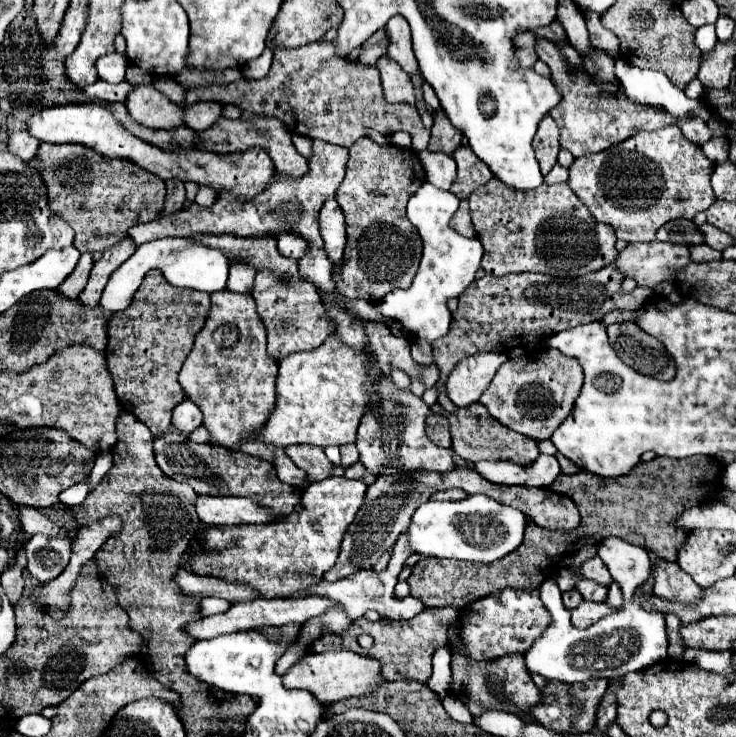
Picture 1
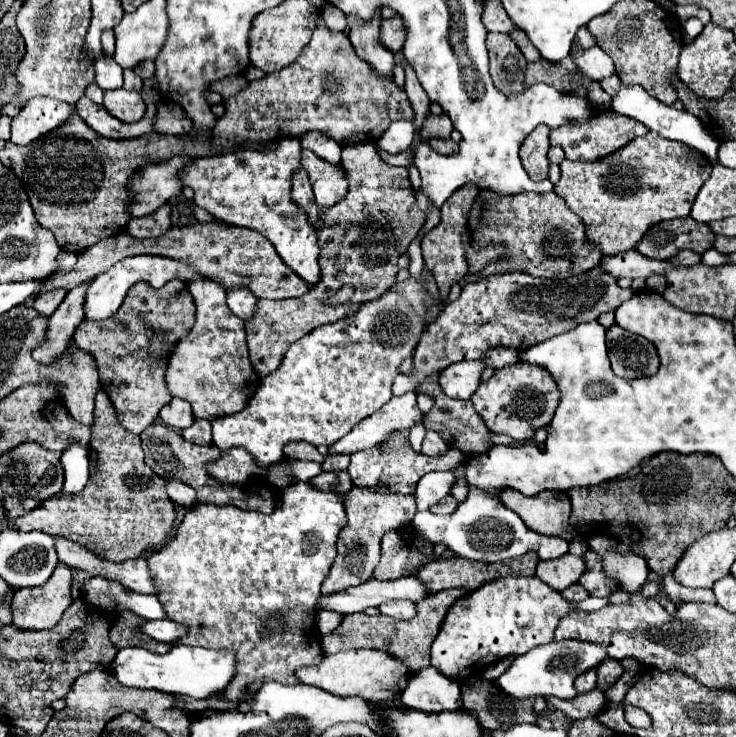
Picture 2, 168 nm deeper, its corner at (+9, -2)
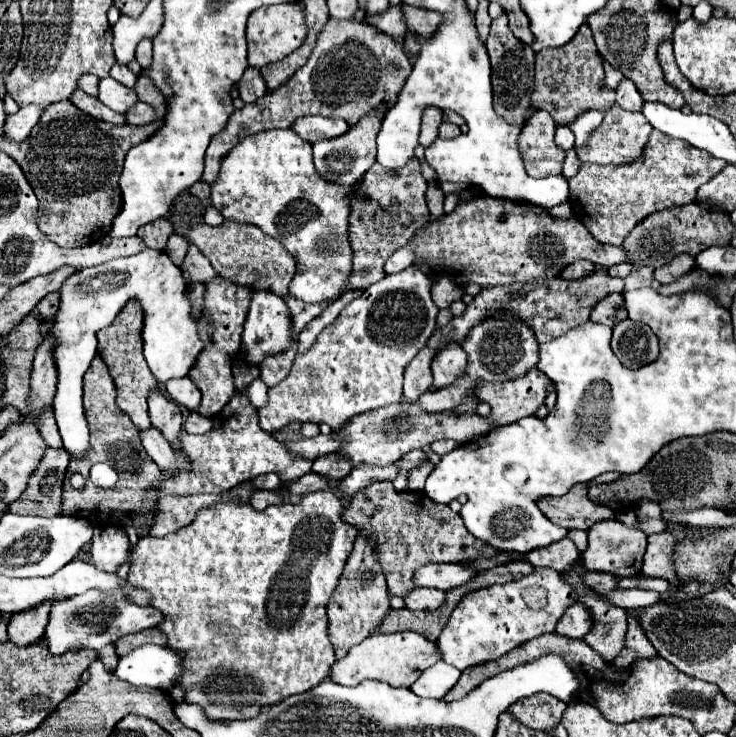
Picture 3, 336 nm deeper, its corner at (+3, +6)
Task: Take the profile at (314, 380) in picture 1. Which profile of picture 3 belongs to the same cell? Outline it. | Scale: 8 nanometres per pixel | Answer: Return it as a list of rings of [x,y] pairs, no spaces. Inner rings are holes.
[[[411,265],[399,273],[387,275],[379,283],[365,289],[361,297],[353,299],[347,307],[343,307],[337,319],[317,335],[311,349],[295,357],[289,375],[283,381],[279,381],[275,387],[269,387],[267,405],[257,409],[259,427],[267,433],[275,433],[299,421],[315,425],[327,423],[333,431],[339,431],[339,427],[347,425],[353,417],[361,413],[399,403],[403,397],[401,375],[405,367],[411,363],[411,359],[419,353],[419,349],[425,347],[427,339],[433,335],[437,327],[435,317],[439,309],[429,293],[431,283],[433,281],[427,279],[427,275],[419,267]]]

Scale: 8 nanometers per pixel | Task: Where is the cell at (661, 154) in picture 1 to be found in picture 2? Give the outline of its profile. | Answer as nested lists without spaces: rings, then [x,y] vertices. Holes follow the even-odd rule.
[[[649,131],[647,135],[633,139],[627,147],[615,151],[613,155],[607,155],[593,163],[573,163],[563,159],[561,179],[555,185],[555,193],[563,197],[567,207],[583,221],[587,241],[591,241],[593,247],[601,249],[601,253],[615,255],[619,251],[633,249],[651,225],[665,219],[687,217],[695,201],[695,195],[699,193],[699,187],[705,183],[705,179],[709,179],[711,169],[713,165],[709,163],[709,159],[705,159],[705,155],[693,151],[687,145],[663,139],[657,133]]]

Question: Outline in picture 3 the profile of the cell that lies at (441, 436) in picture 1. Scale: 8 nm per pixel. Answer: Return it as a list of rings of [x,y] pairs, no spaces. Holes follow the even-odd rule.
[[[441,439],[441,441],[431,443],[431,449],[433,449],[437,455],[447,455],[447,453],[451,453],[455,447],[457,447],[457,443],[451,441],[451,439]]]

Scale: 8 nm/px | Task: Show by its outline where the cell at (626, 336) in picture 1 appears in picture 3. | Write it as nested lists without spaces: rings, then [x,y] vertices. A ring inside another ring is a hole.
[[[619,321],[613,327],[611,347],[619,361],[629,369],[639,369],[659,357],[659,343],[649,325],[639,321]]]

